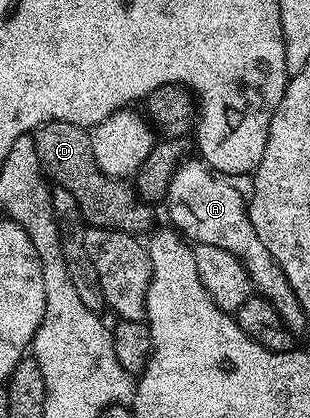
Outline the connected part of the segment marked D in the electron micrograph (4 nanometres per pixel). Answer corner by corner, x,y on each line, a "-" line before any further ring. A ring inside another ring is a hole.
50,120
35,129
33,135
37,146
37,158
44,173
58,187
69,190
69,194
77,198
77,206
90,227
116,228
119,232
132,234
152,231
152,205
141,200
127,180
112,180
97,166
88,129
78,128
69,122

